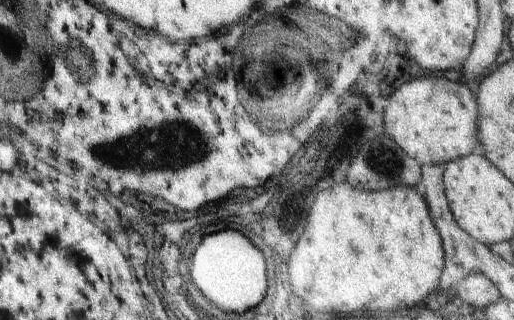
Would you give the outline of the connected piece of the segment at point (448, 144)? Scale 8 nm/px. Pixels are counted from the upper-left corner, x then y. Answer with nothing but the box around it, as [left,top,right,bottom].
[382,75,476,165]

